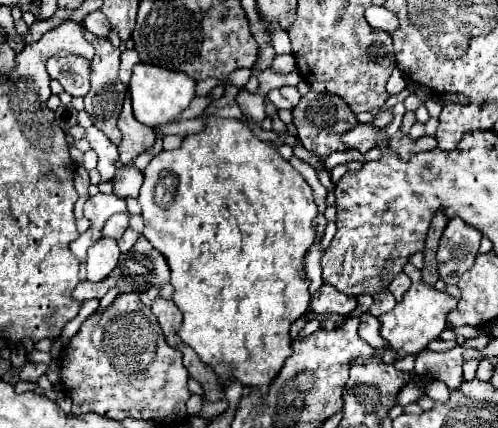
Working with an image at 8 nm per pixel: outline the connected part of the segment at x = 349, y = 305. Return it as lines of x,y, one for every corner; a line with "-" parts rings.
324,284
318,294
312,298
310,310
316,314
340,314
350,316
356,310
356,298
338,292
334,286

